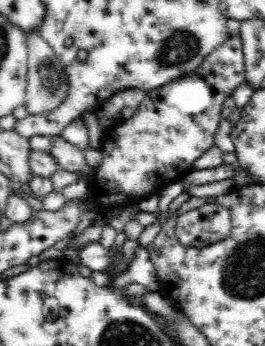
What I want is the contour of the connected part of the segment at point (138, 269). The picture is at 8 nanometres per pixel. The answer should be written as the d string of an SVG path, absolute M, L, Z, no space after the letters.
M139 244L135 255L125 272L112 277L110 287L120 291L125 285L140 283L140 285L145 285L150 292L157 292L160 286L159 279L154 264L150 262L147 248Z

